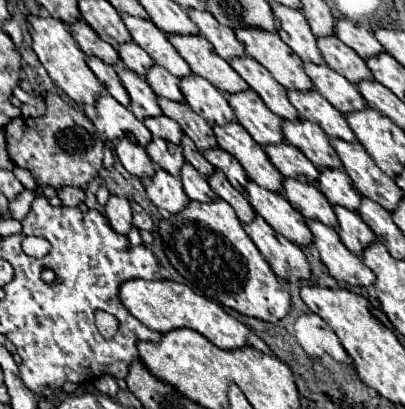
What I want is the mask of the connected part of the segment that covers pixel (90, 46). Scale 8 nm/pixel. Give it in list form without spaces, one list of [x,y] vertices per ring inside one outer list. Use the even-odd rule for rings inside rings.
[[[77,20],[75,24],[69,26],[69,30],[87,56],[97,56],[99,60],[103,60],[105,64],[111,64],[111,66],[115,66],[121,60],[117,50],[111,44],[107,44],[105,40],[101,40],[85,20]]]

